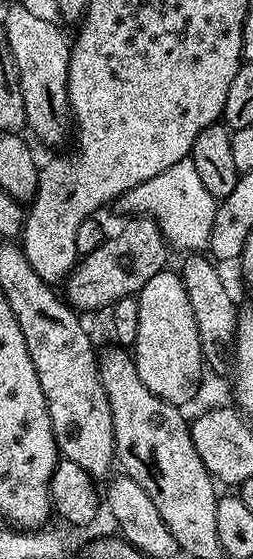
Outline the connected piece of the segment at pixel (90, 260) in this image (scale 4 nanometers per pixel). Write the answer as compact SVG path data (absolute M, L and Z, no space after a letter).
M134 216L115 235L110 234L91 254L84 256L64 282L64 296L78 312L110 308L121 298L134 296L153 275L166 268L169 246L151 217Z

